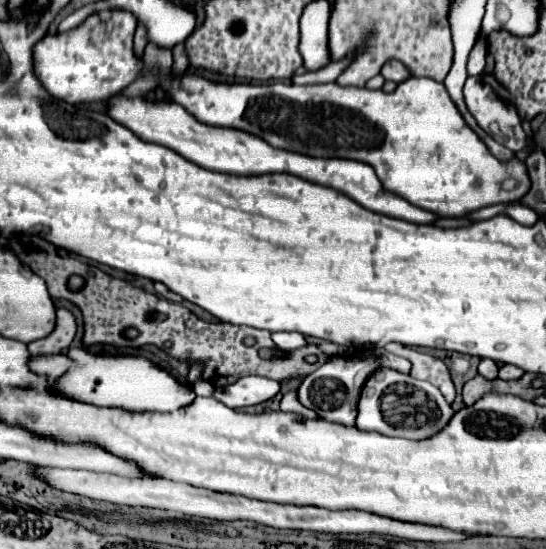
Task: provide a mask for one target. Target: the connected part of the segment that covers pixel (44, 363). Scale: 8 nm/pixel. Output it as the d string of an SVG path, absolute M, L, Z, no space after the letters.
M59 352L59 354L39 354L39 356L31 356L29 358L29 370L33 374L39 374L41 378L47 380L57 380L61 374L67 374L67 370L71 370L73 362L67 354Z

